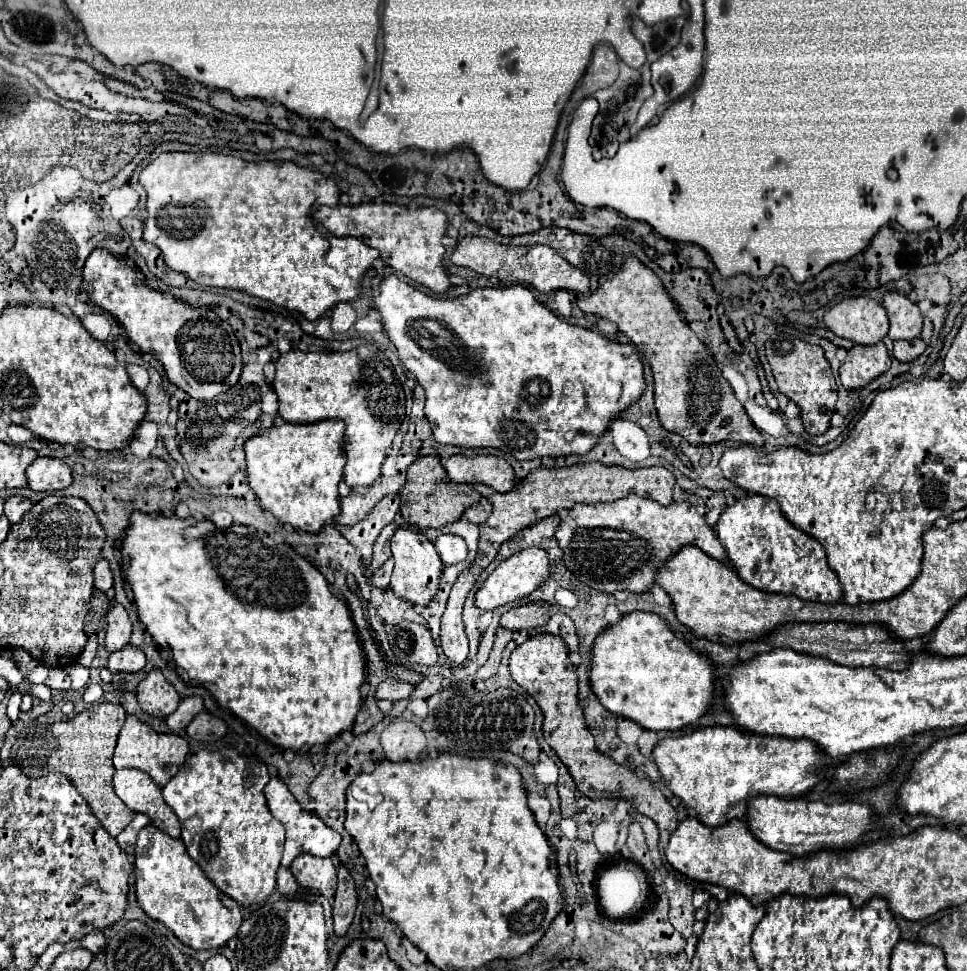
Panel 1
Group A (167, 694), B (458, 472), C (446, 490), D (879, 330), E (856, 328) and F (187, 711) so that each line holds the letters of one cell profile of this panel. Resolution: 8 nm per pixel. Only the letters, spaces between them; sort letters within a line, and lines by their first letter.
A
B
C
D E
F

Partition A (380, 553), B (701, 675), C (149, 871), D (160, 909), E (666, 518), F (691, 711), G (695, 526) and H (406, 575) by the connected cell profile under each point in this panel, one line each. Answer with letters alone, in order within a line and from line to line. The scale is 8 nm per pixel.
A
B F
C D
E G
H

